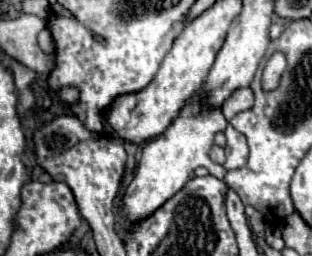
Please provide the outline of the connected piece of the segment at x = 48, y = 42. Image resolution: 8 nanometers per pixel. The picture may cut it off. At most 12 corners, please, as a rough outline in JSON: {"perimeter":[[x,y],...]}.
{"perimeter":[[47,28],[39,34],[38,43],[48,54],[55,51],[54,41]]}

